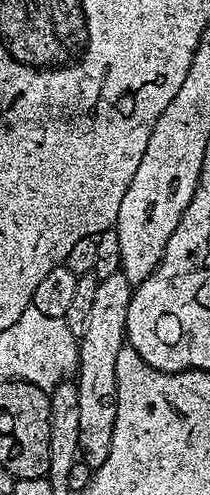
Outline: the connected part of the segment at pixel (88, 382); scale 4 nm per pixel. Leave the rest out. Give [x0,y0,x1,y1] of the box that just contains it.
[75,272,134,470]

